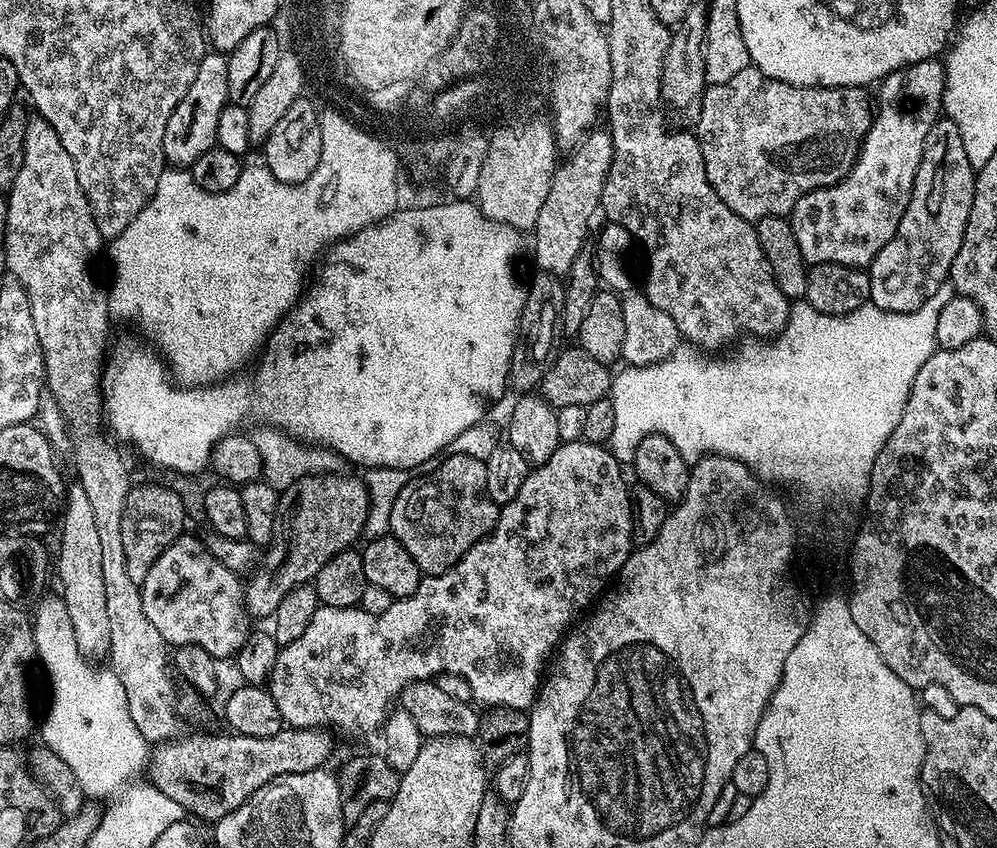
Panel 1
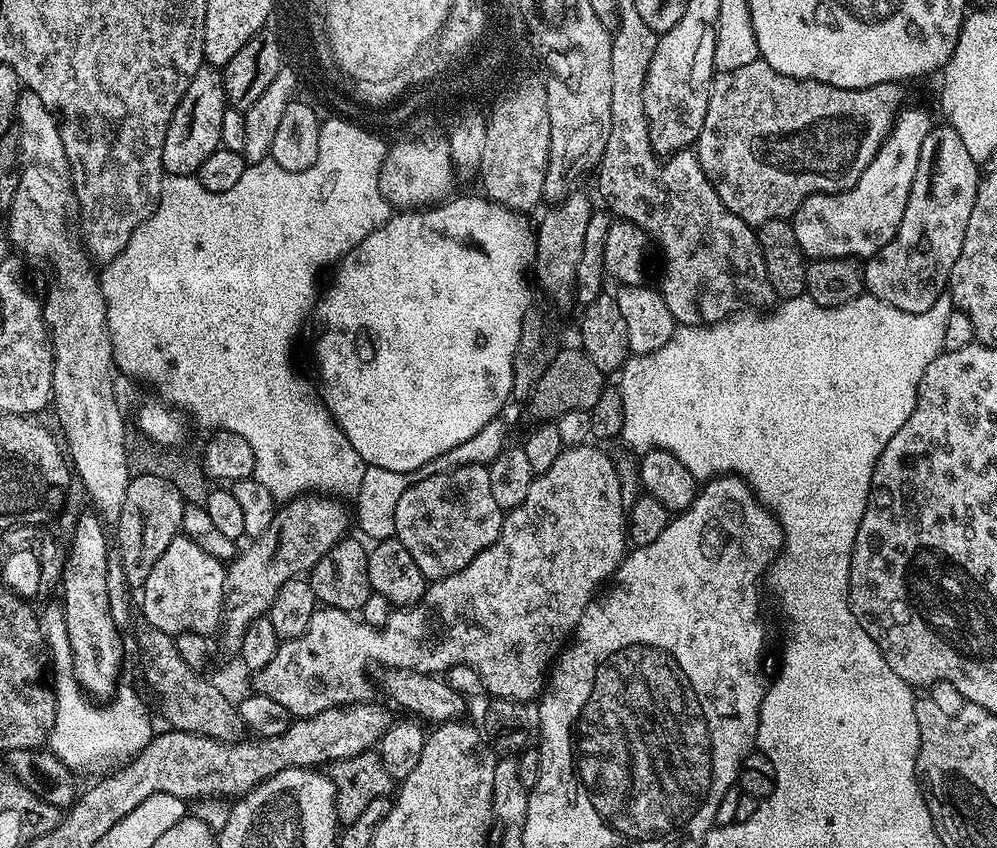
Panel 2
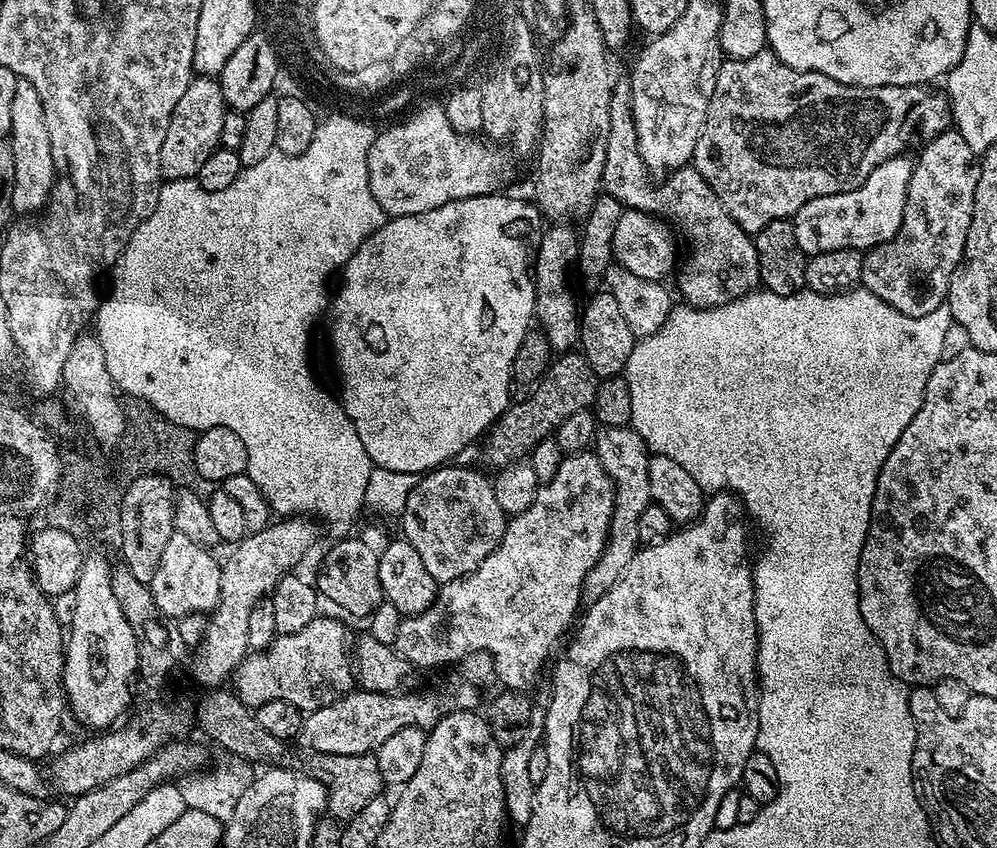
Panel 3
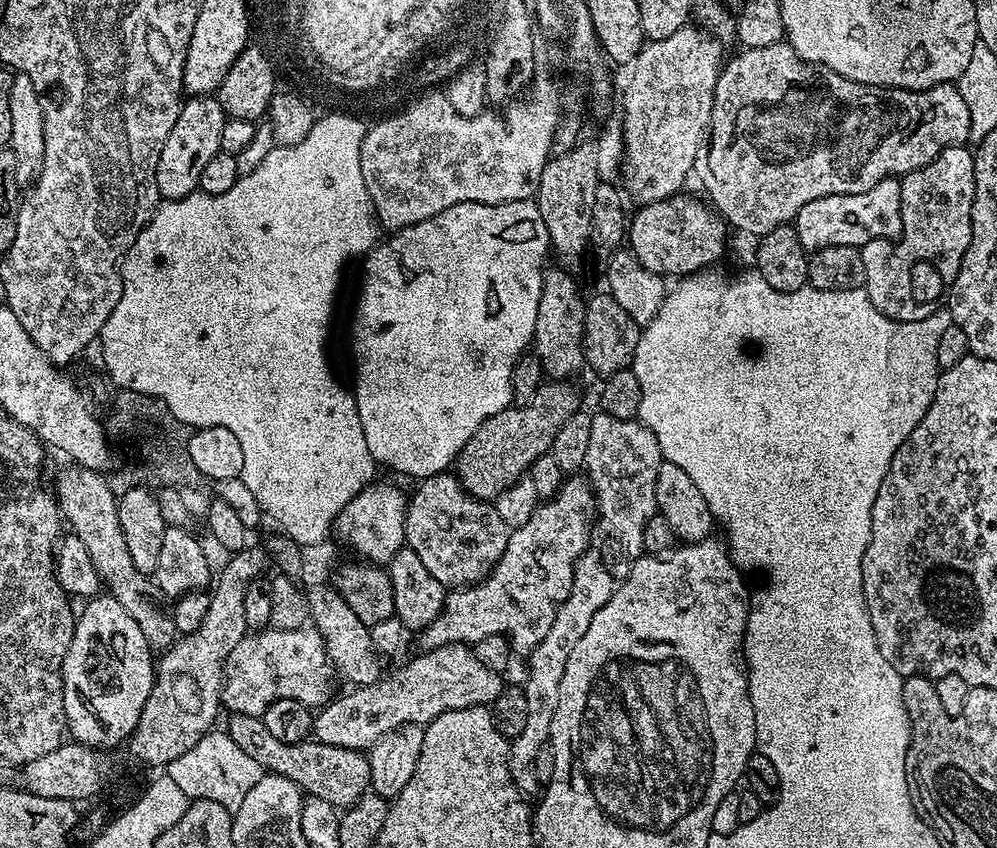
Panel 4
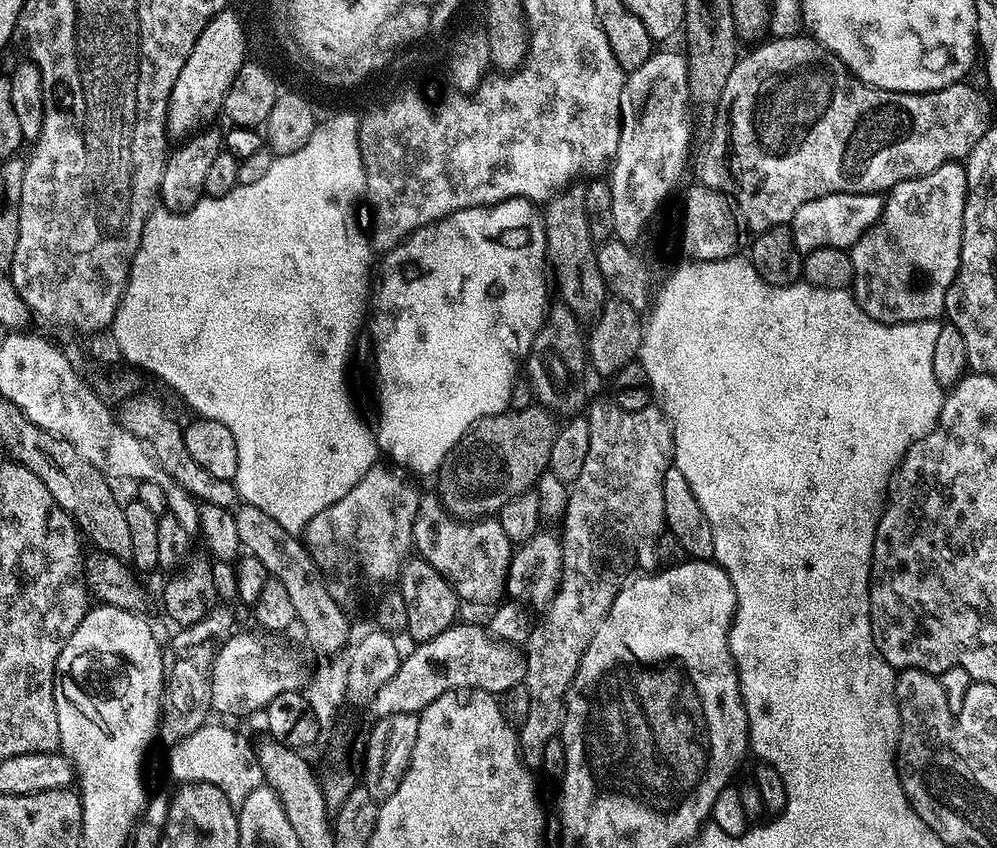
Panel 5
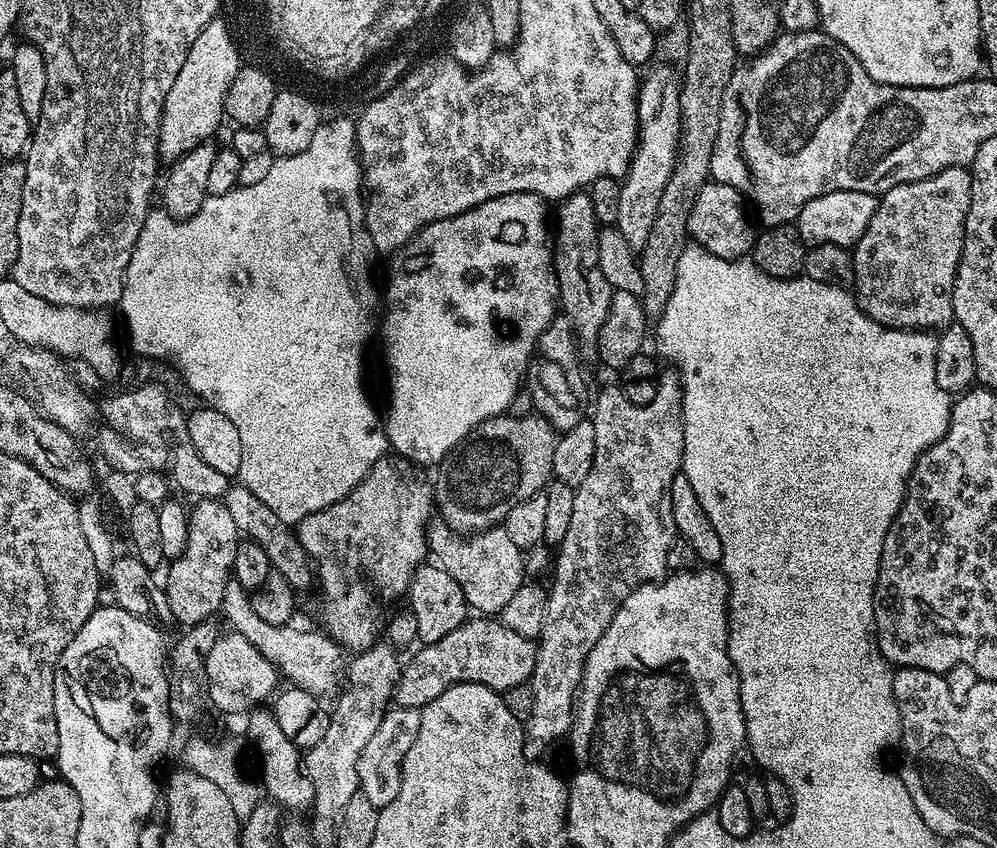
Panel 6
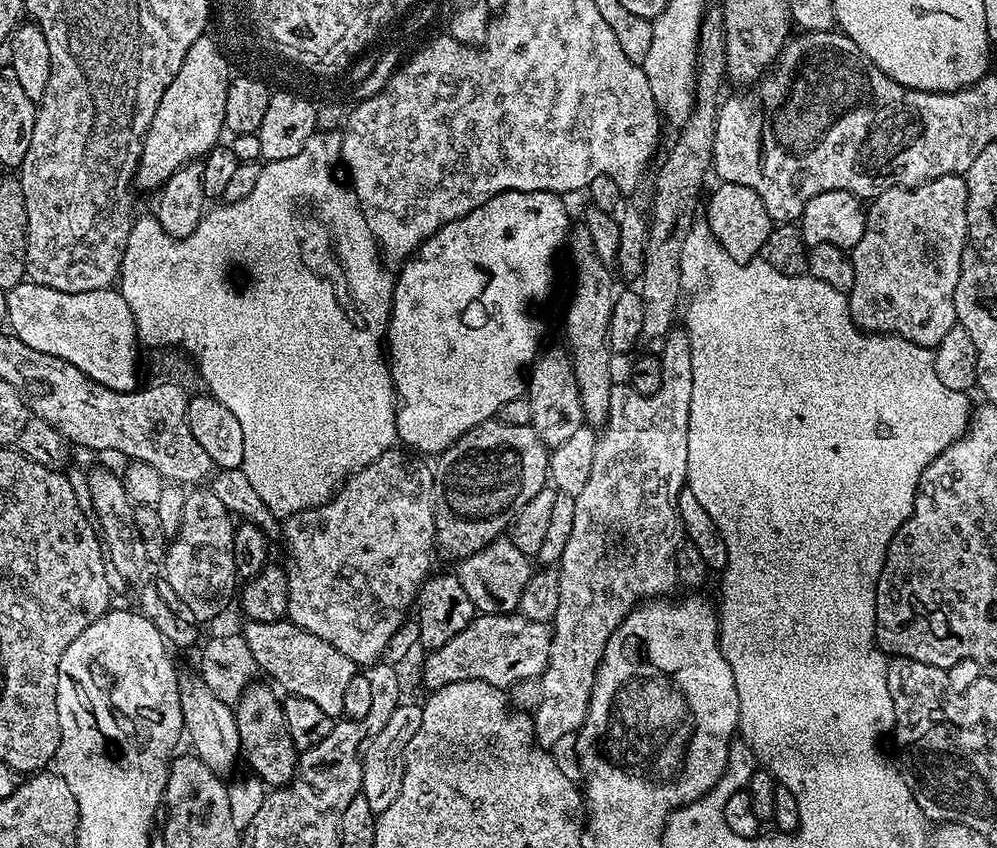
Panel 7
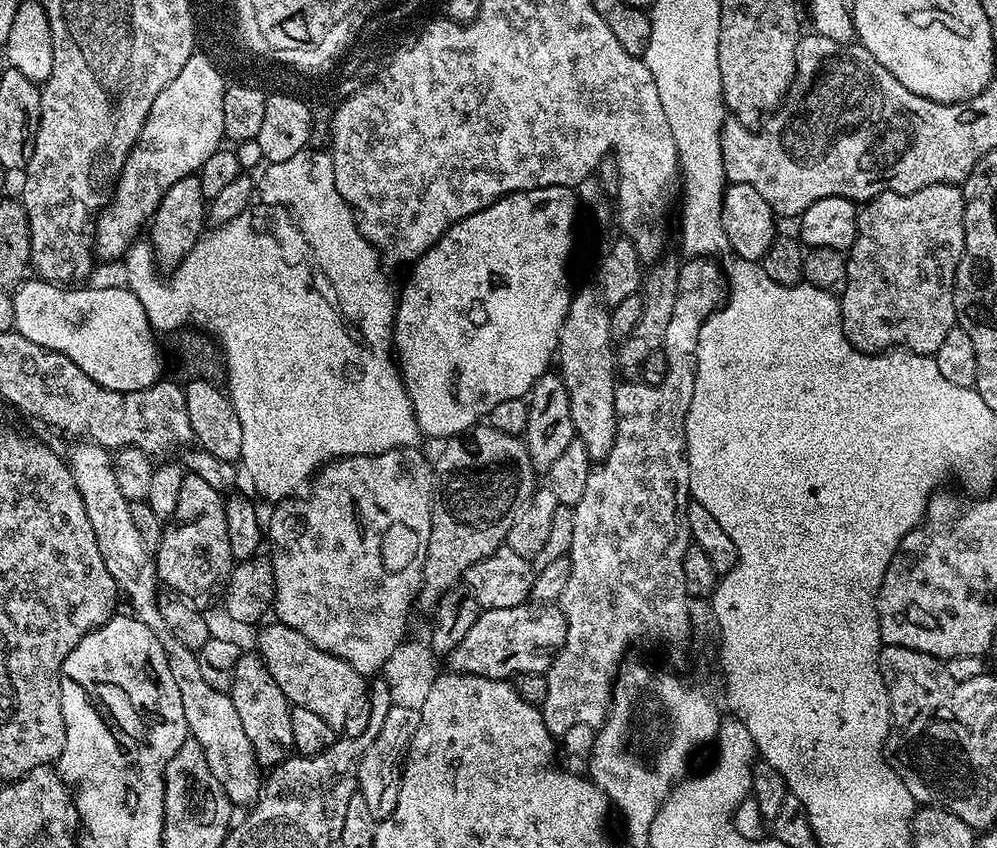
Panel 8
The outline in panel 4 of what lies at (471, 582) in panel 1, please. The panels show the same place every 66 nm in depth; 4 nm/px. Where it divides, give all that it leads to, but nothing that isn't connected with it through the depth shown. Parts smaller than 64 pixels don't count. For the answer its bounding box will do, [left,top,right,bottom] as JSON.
[434,474,596,654]

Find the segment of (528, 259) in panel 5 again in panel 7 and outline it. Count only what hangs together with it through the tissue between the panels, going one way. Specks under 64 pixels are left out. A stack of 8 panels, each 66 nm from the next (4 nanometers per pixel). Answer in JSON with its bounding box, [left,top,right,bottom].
[386,192,570,454]

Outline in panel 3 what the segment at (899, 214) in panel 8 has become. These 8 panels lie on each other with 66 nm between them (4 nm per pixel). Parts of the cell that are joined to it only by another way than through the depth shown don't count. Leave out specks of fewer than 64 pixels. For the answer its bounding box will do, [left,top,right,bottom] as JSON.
[860,132,980,316]

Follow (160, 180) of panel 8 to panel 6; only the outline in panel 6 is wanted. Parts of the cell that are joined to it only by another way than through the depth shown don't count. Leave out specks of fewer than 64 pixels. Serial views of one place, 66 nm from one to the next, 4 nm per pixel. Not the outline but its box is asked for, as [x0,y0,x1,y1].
[158,18,241,162]

